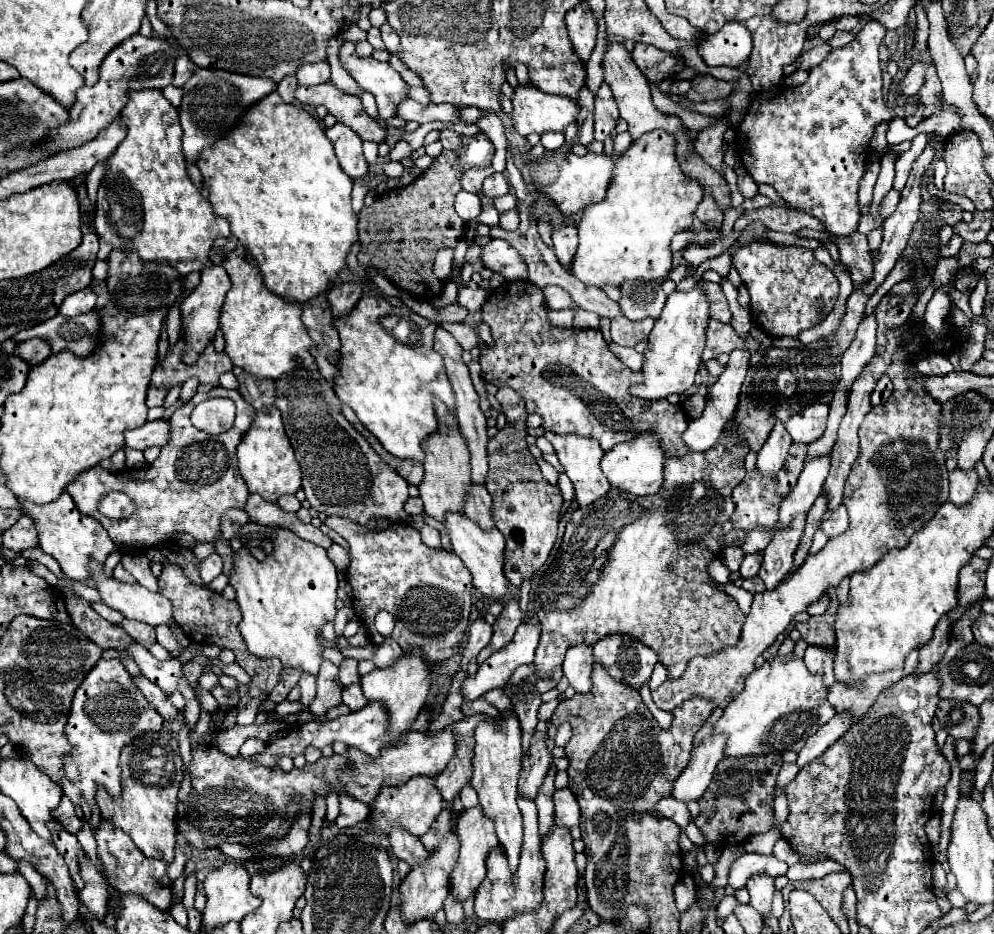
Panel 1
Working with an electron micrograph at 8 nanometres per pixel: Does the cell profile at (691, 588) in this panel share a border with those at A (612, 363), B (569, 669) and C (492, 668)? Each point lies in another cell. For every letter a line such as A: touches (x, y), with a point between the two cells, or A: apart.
A: touches (677, 456)
B: touches (572, 647)
C: touches (538, 641)

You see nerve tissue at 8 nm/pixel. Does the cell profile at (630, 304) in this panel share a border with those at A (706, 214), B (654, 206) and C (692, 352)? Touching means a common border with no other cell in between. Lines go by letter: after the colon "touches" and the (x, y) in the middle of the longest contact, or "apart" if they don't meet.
A: apart
B: touches (640, 279)
C: touches (662, 309)

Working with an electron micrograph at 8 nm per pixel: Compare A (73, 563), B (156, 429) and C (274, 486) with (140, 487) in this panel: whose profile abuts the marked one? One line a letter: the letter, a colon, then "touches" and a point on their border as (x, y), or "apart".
A: touches (92, 518)
B: touches (168, 433)
C: touches (236, 454)

